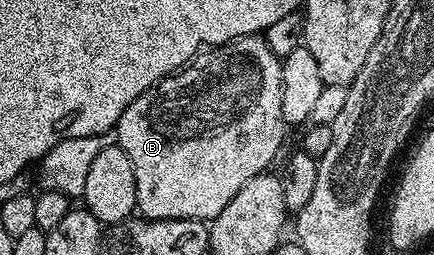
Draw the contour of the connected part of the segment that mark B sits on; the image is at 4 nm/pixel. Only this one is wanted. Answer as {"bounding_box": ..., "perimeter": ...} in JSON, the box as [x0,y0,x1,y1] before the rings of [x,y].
{"bounding_box":[116,34,288,221],"perimeter":[[[261,34],[245,35],[239,39],[232,40],[231,43],[224,43],[220,47],[212,47],[203,50],[194,56],[189,64],[173,75],[166,76],[165,79],[155,83],[148,88],[120,117],[116,128],[116,143],[128,153],[128,161],[132,161],[132,169],[136,173],[136,197],[138,205],[137,214],[143,219],[200,219],[209,221],[218,216],[220,209],[252,181],[252,177],[261,175],[271,170],[270,162],[278,155],[278,150],[282,147],[282,142],[286,139],[288,125],[284,121],[284,113],[280,113],[280,97],[282,96],[282,60],[268,49],[265,38]]]}

